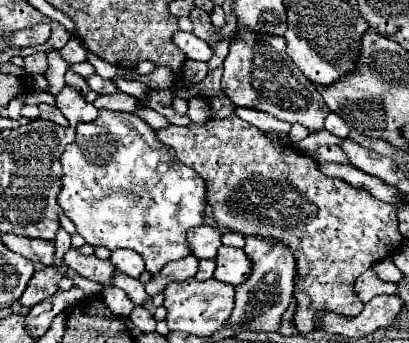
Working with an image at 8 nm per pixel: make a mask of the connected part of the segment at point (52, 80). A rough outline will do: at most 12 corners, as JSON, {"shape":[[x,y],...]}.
{"shape":[[55,50],[47,52],[45,78],[51,94],[63,88],[67,62]]}

